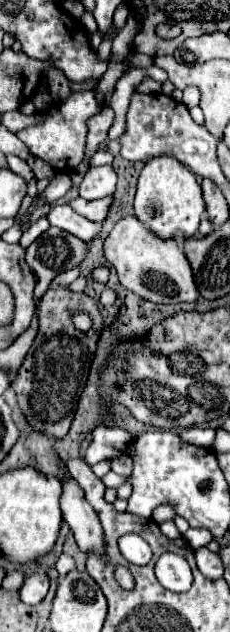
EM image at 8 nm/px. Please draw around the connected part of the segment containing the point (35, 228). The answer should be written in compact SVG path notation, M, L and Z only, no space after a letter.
M38 219L38 221L34 221L34 223L30 223L30 227L28 227L28 231L22 235L22 239L20 239L20 245L26 249L34 239L38 239L46 229L50 227L50 223L46 223L46 219Z

